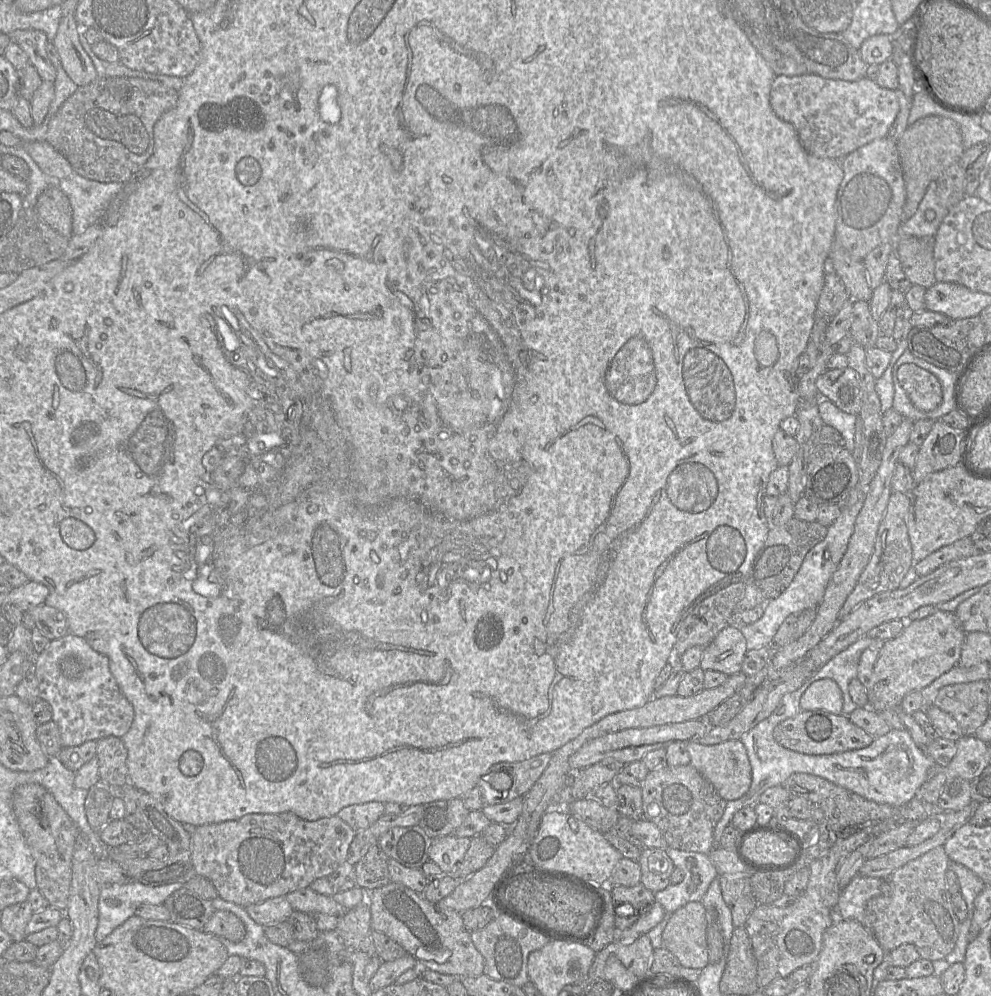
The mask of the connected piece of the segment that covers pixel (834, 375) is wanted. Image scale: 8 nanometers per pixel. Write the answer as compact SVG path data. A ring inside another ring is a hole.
M850 367L825 370L815 382L819 397L826 397L840 410L858 415L861 390L857 373Z

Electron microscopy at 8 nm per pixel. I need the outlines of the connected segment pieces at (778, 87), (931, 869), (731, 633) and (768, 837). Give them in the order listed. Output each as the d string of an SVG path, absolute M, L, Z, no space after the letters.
M808 73L775 76L770 105L778 118L794 127L809 155L843 159L854 150L888 135L899 112L900 100L898 90L882 88L867 77L844 81Z
M938 846L922 856L909 861L895 870L889 880L892 886L890 896L879 895L871 898L865 906L866 926L885 952L891 952L902 944L913 944L920 958L931 962L944 960L955 947L959 931L958 920L952 905L951 894L946 884L946 872L949 869L949 858L943 846Z
M730 625L704 647L700 668L703 671L722 672L727 676L737 674L741 671L746 652L745 637L737 625Z
M767 832L748 836L743 843L742 852L757 863L785 863L794 856L791 846L780 837Z

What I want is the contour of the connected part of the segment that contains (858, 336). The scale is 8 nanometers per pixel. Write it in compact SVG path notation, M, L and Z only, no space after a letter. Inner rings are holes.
M853 301L853 320L849 331L852 340L867 349L875 347L880 334L878 321L871 315L869 302Z

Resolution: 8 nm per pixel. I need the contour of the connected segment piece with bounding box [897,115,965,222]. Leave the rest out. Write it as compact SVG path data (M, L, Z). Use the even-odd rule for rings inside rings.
M930 115L907 127L897 141L897 150L906 188L906 201L901 217L902 222L905 222L917 211L930 182L936 181L949 166L958 163L965 148L960 128L954 120Z

